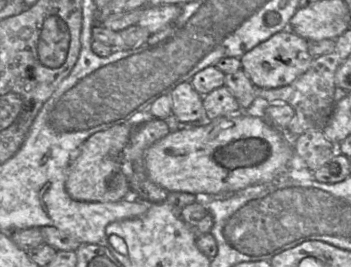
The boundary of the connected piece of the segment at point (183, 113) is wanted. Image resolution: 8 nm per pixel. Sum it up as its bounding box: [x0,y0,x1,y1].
[171,82,208,123]

